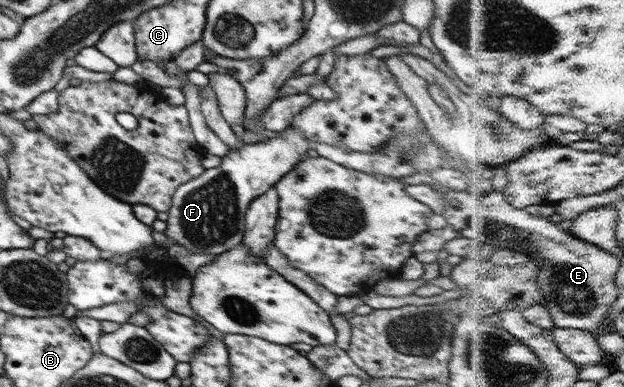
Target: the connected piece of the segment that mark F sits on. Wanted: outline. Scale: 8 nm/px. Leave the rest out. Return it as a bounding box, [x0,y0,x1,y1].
[166,126,310,255]

